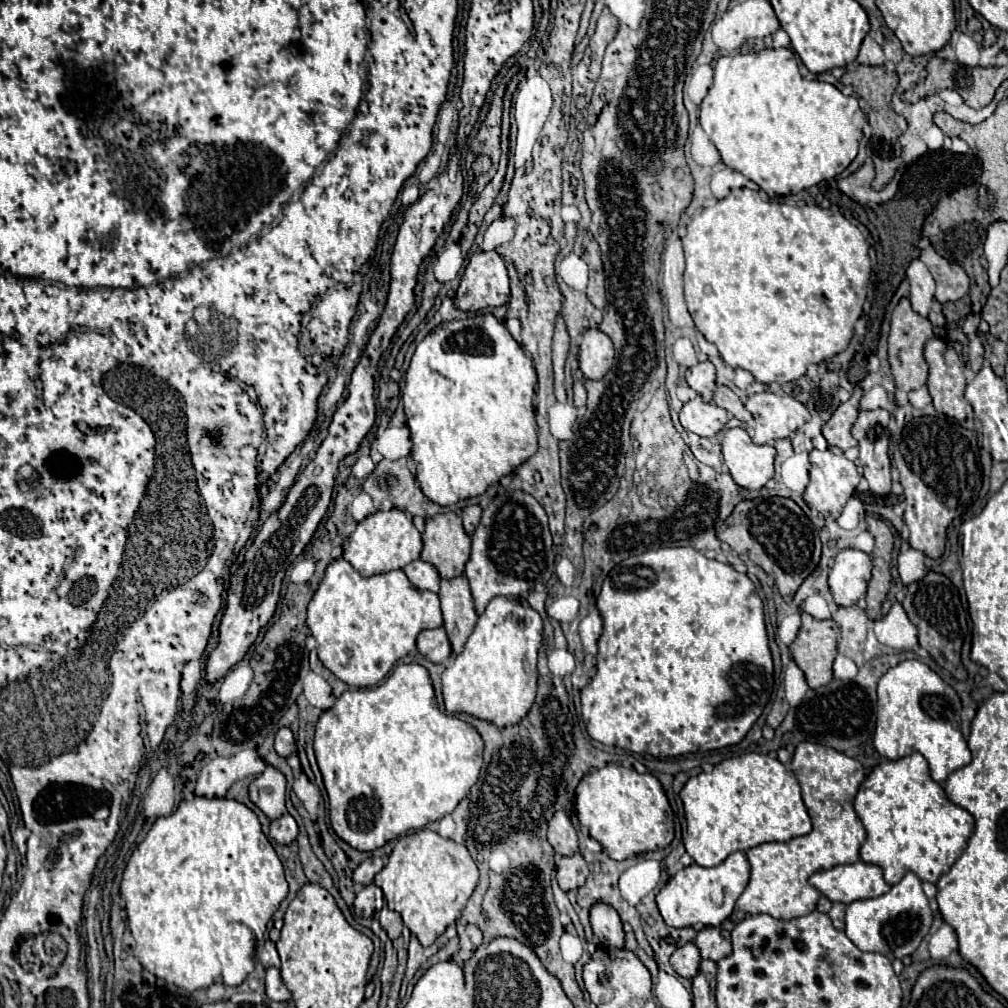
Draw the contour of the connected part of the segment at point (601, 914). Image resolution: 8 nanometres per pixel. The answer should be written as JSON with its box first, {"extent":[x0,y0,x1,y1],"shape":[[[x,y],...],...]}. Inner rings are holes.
{"extent":[591,903,625,949],"shape":[[[597,903],[591,909],[591,927],[593,927],[595,937],[603,945],[617,947],[617,949],[621,949],[625,945],[625,933],[623,933],[619,913],[611,905]]]}

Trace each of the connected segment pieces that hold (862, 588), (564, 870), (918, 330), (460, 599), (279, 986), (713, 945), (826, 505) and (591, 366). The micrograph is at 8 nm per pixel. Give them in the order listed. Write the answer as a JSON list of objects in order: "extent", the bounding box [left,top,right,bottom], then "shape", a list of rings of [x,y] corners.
[{"extent":[829,549,871,605],"shape":[[[843,549],[835,555],[829,587],[837,605],[853,605],[865,597],[871,579],[871,557],[859,549]]]},{"extent":[557,855,589,891],"shape":[[[573,855],[571,859],[557,859],[557,881],[563,891],[573,891],[585,885],[585,879],[589,875],[587,863],[581,855]]]},{"extent":[889,299,933,391],"shape":[[[901,299],[893,311],[891,317],[891,333],[889,333],[889,365],[891,365],[891,373],[895,379],[895,387],[899,391],[913,391],[925,385],[927,381],[927,363],[923,357],[923,345],[927,343],[927,339],[933,337],[933,325],[927,317],[917,315],[911,309],[909,299]]]},{"extent":[439,575,477,655],"shape":[[[461,575],[453,579],[441,579],[439,599],[443,609],[443,623],[453,645],[453,655],[457,655],[463,651],[463,643],[467,643],[477,619],[467,577]]]},{"extent":[265,967,291,1001],"shape":[[[275,967],[267,969],[265,991],[267,991],[267,997],[269,997],[269,999],[273,999],[273,1001],[289,1001],[289,999],[291,999],[289,989],[287,989],[287,987],[283,985],[283,981],[281,981],[279,969],[275,969]]]},{"extent":[695,927,731,959],"shape":[[[705,927],[695,935],[695,945],[705,959],[723,959],[731,955],[731,933],[723,927]]]},{"extent":[803,449,859,519],"shape":[[[813,449],[809,453],[809,461],[811,461],[811,481],[805,489],[803,499],[813,505],[819,513],[825,515],[825,519],[837,519],[847,503],[847,499],[853,495],[857,483],[859,483],[859,473],[853,461],[849,461],[843,453],[833,453],[831,449],[827,451],[817,451]]]},{"extent":[579,329,613,381],"shape":[[[587,329],[579,345],[579,369],[591,381],[599,381],[613,365],[613,343],[599,329]]]}]

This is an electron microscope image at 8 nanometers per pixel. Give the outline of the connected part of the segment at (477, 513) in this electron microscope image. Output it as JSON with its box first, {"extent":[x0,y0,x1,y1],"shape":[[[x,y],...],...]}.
{"extent":[463,505,481,535],"shape":[[[467,505],[463,509],[463,527],[467,531],[467,535],[471,535],[475,531],[475,527],[479,525],[481,519],[481,507],[479,505]]]}

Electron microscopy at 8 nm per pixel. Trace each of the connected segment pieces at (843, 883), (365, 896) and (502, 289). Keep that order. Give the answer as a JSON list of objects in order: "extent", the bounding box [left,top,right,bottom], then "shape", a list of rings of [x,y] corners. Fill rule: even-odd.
[{"extent":[809,861,891,905],"shape":[[[865,861],[837,865],[829,871],[819,871],[809,877],[809,883],[833,903],[839,901],[845,905],[857,899],[879,897],[891,889],[883,879],[883,869]]]},{"extent":[355,883,385,917],"shape":[[[374,883],[365,885],[357,891],[355,897],[355,913],[359,917],[371,917],[373,913],[381,910],[385,904],[382,890]]]},{"extent":[455,251,509,311],"shape":[[[477,251],[461,277],[455,303],[463,311],[505,305],[509,301],[509,277],[497,251]]]}]

